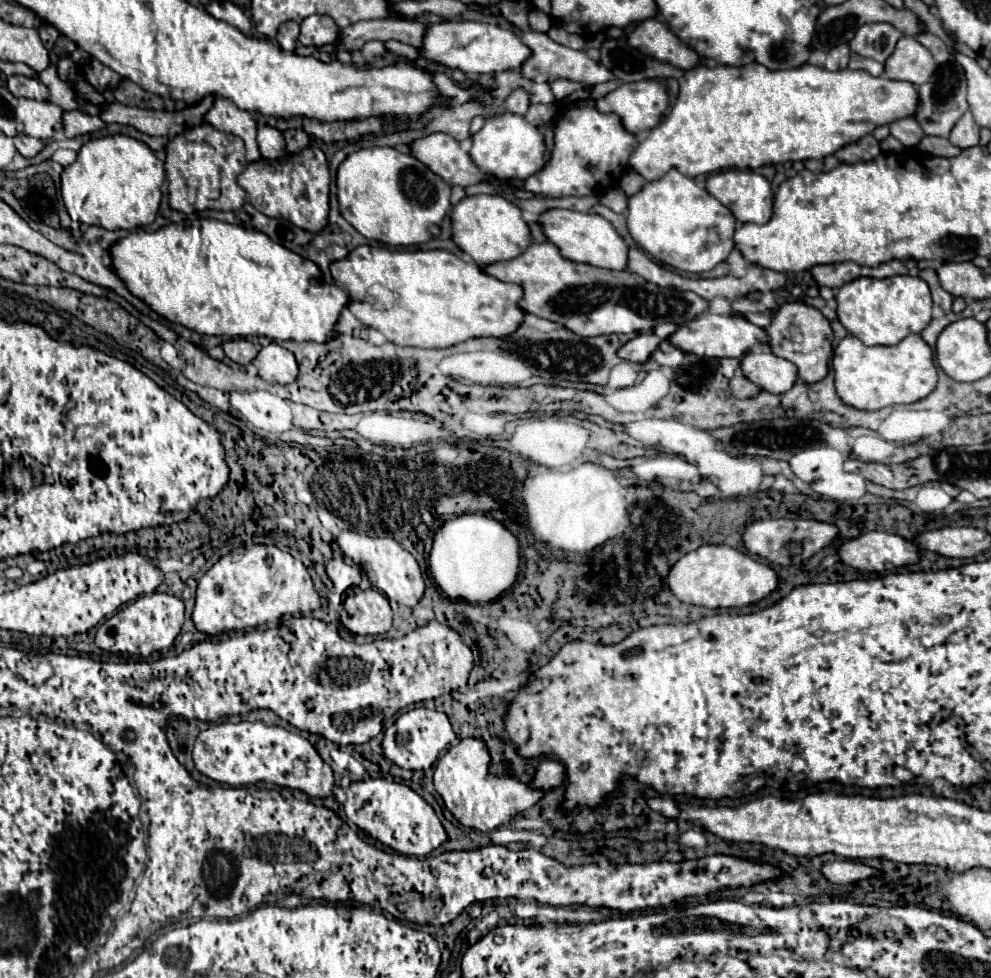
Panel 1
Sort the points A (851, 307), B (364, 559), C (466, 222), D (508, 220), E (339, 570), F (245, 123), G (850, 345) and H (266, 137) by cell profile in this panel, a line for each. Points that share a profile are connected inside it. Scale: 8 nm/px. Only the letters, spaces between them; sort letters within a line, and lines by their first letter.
A
B
C D
E
F
G
H

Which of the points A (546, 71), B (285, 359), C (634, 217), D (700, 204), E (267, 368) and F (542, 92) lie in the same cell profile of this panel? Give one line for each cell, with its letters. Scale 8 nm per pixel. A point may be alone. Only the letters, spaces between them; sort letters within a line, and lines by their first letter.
A
B E
C D
F

